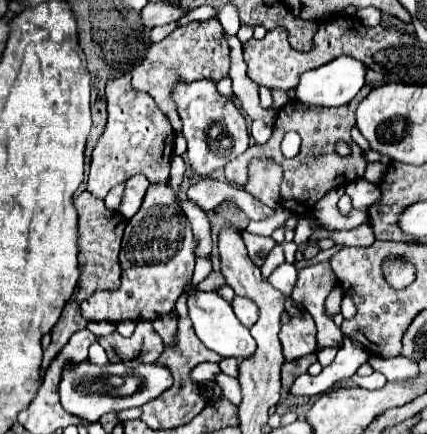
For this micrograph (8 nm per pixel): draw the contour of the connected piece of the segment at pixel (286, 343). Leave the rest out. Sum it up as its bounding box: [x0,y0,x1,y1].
[279,314,317,360]

